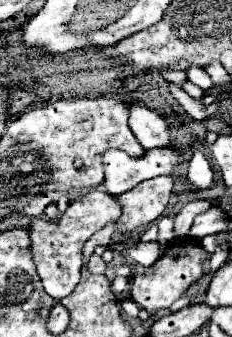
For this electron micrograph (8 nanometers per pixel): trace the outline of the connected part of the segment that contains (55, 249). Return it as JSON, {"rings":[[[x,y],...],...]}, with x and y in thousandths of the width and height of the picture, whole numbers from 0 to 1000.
{"rings":[[[405,558],[371,576],[336,576],[302,593],[284,629],[267,629],[250,647],[207,653],[207,647],[147,647],[121,665],[121,694],[129,694],[129,742],[138,742],[138,772],[155,783],[164,819],[190,843],[190,861],[233,884],[267,890],[293,878],[328,843],[345,837],[345,795],[353,795],[353,730],[362,718],[422,688],[448,665],[474,653],[509,653],[517,641],[517,611],[491,582],[466,582],[448,564]]]}

